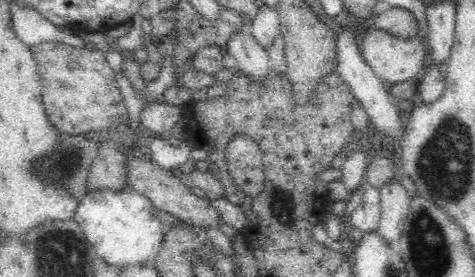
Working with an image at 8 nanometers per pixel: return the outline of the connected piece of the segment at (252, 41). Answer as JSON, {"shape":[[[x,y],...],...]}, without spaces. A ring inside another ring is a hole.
{"shape":[[[246,28],[230,36],[227,52],[236,60],[234,69],[251,77],[254,82],[264,79],[272,69],[266,49]]]}

